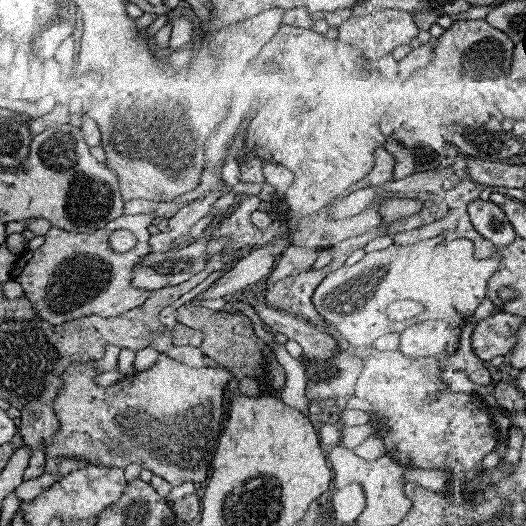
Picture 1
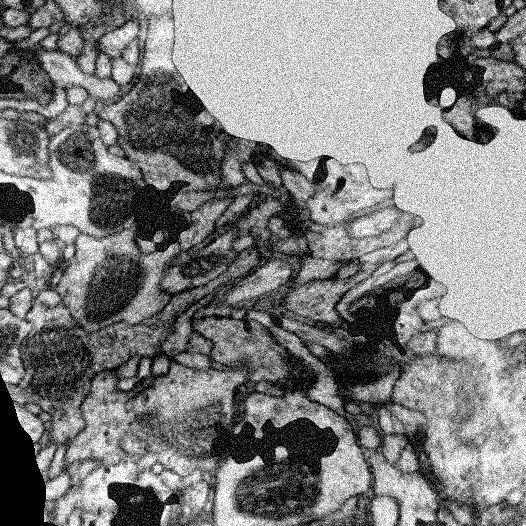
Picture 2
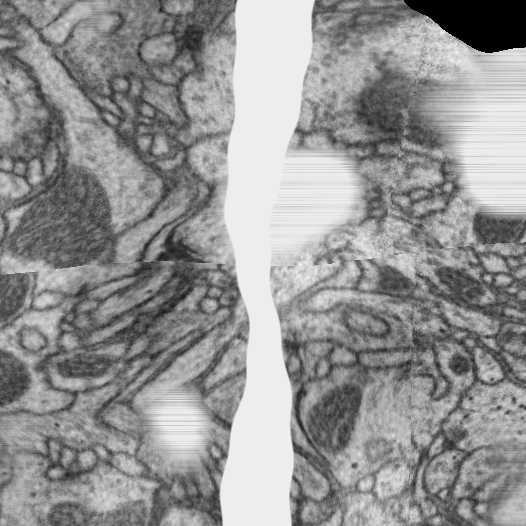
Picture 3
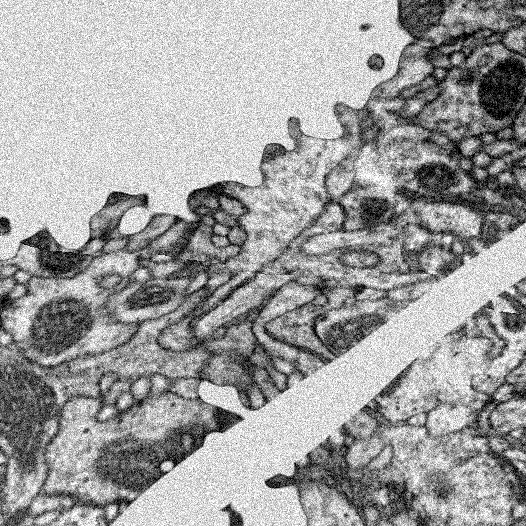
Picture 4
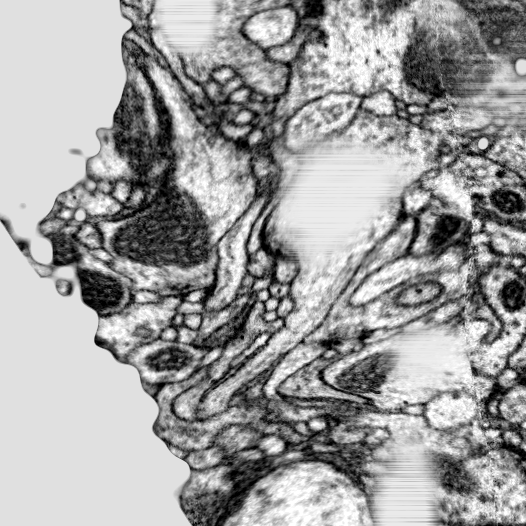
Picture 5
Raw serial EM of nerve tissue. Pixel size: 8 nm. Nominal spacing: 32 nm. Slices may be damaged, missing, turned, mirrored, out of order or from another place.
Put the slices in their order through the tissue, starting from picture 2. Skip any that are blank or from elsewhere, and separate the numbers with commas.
2, 1, 3, 4, 5

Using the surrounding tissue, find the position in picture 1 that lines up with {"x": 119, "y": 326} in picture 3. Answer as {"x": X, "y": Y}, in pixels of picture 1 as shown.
{"x": 194, "y": 234}

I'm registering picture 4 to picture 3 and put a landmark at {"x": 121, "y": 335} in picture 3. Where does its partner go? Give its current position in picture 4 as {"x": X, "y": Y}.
{"x": 189, "y": 266}

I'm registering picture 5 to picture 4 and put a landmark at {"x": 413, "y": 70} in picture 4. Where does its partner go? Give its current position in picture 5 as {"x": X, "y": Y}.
{"x": 477, "y": 115}

